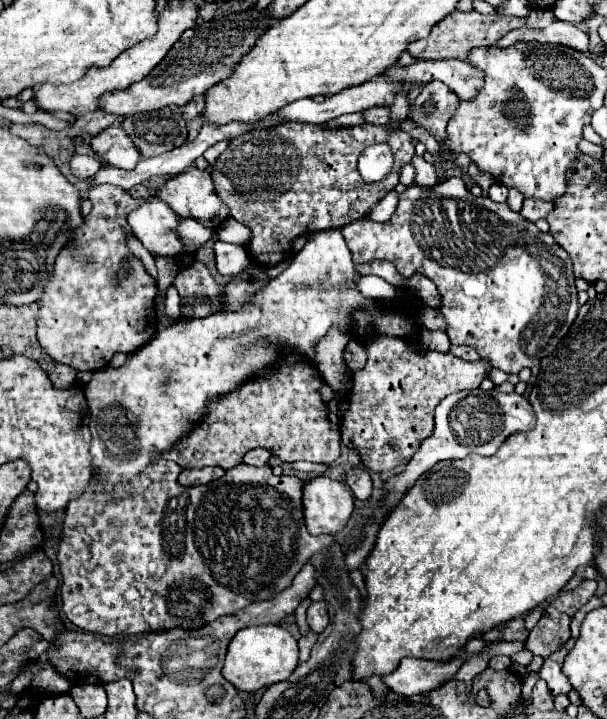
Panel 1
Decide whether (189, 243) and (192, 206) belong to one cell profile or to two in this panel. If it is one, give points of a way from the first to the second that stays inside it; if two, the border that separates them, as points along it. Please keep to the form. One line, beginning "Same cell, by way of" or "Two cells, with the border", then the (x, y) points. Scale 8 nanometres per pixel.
Two cells, with the border (181, 218), (196, 219), (196, 221), (201, 221), (205, 226), (214, 226)

